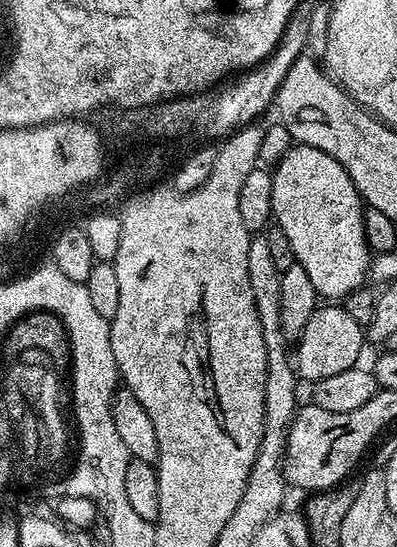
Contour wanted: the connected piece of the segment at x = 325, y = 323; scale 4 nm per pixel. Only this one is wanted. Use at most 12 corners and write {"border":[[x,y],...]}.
{"border":[[319,305],[295,344],[314,385],[360,362],[365,329],[346,306]]}

